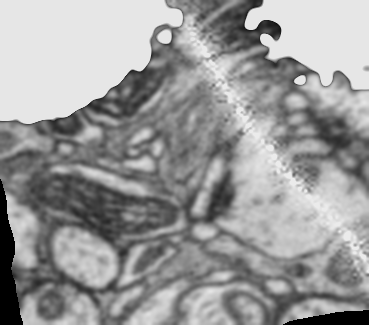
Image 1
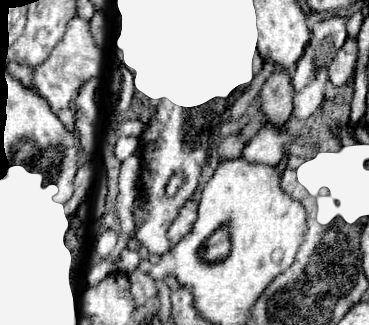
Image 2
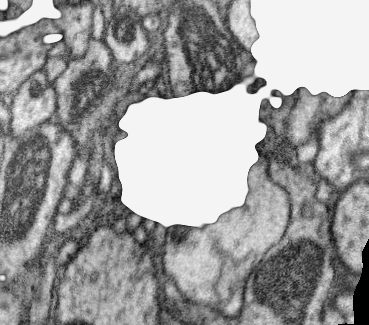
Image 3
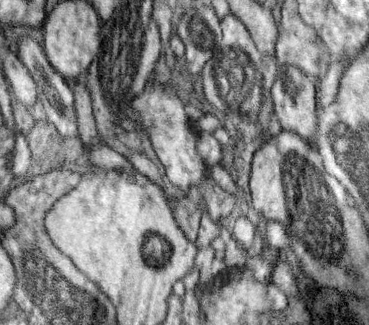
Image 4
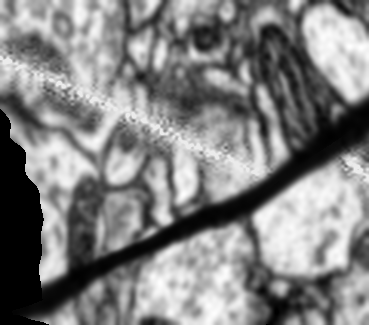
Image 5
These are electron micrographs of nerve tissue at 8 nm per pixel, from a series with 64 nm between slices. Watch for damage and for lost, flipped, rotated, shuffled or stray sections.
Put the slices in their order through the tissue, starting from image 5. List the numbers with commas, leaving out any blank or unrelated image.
5, 3, 1, 4, 2

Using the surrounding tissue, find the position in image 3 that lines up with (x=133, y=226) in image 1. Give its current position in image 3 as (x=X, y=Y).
(x=227, y=71)

